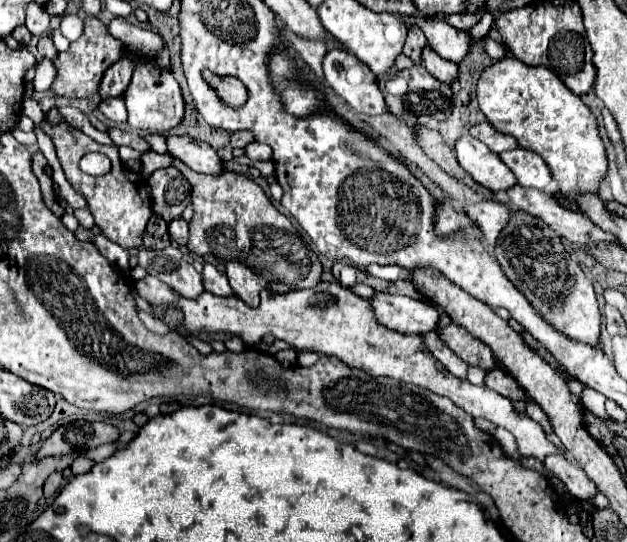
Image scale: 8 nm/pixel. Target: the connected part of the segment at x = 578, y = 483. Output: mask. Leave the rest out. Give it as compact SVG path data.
M550 456L544 460L544 464L546 464L548 472L552 472L556 478L560 478L566 484L566 488L570 490L572 496L576 496L580 500L592 500L598 494L596 484L572 460L568 460L564 456Z

